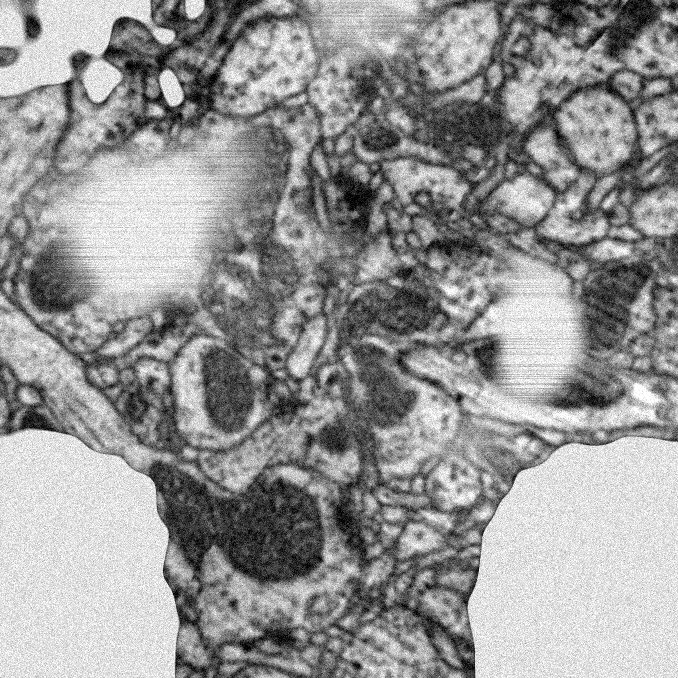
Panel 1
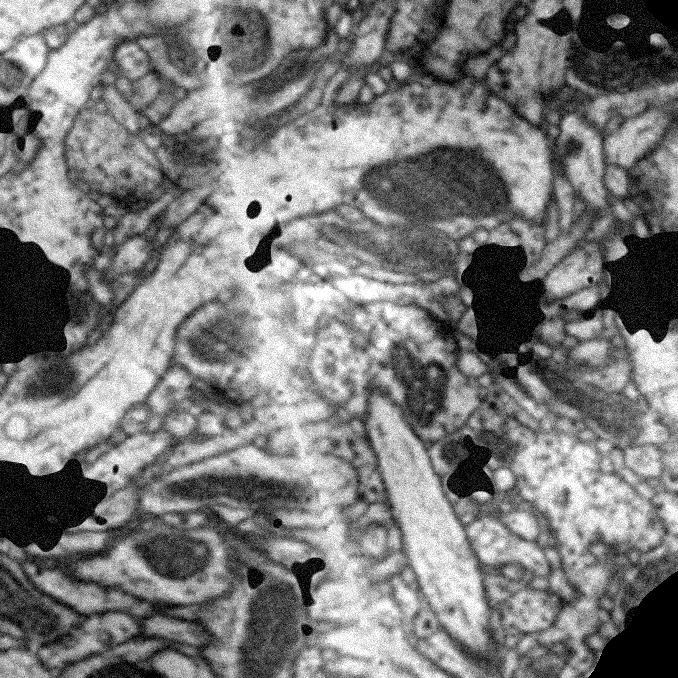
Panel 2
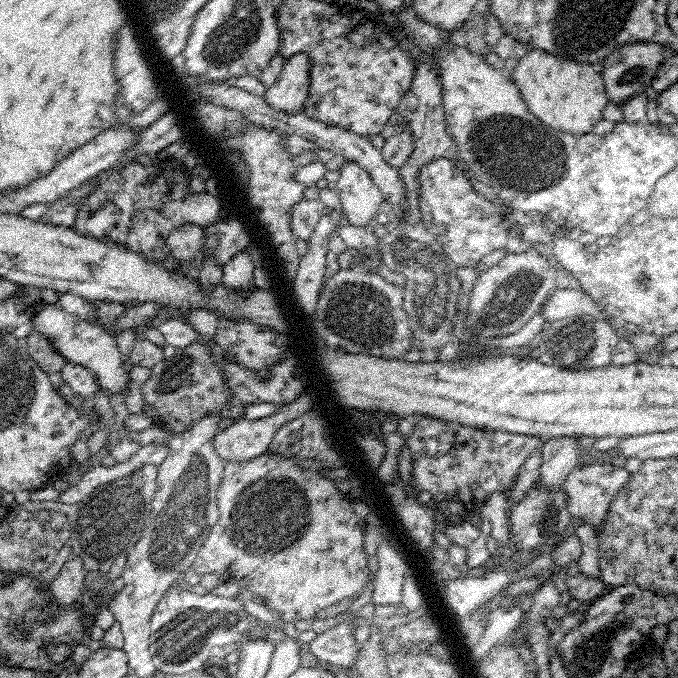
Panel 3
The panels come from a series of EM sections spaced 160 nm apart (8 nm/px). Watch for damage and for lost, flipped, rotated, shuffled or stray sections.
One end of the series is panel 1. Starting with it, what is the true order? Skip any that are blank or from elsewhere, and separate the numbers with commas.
1, 3, 2

